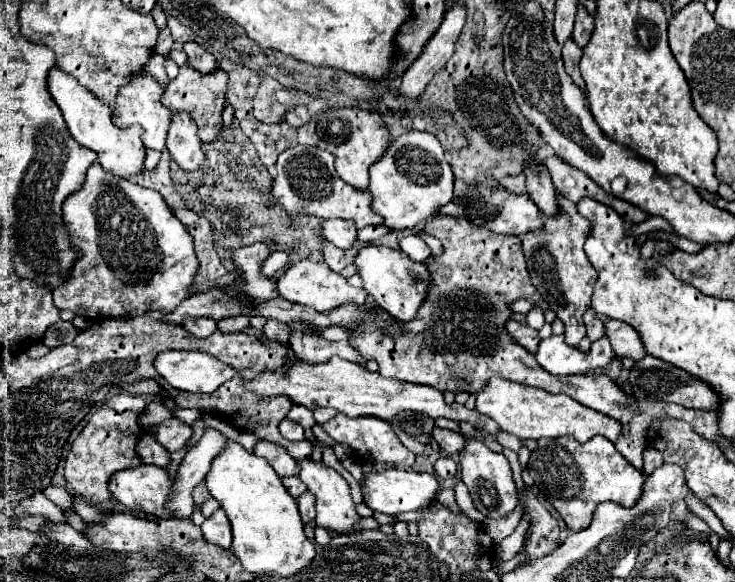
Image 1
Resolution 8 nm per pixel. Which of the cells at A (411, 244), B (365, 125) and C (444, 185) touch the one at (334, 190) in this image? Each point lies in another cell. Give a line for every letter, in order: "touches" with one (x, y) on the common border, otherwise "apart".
A: apart
B: touches (337, 171)
C: touches (373, 210)

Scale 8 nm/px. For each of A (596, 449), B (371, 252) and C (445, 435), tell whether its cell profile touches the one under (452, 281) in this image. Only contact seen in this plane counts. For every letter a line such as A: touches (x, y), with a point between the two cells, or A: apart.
A: touches (625, 458)
B: touches (420, 307)
C: apart

